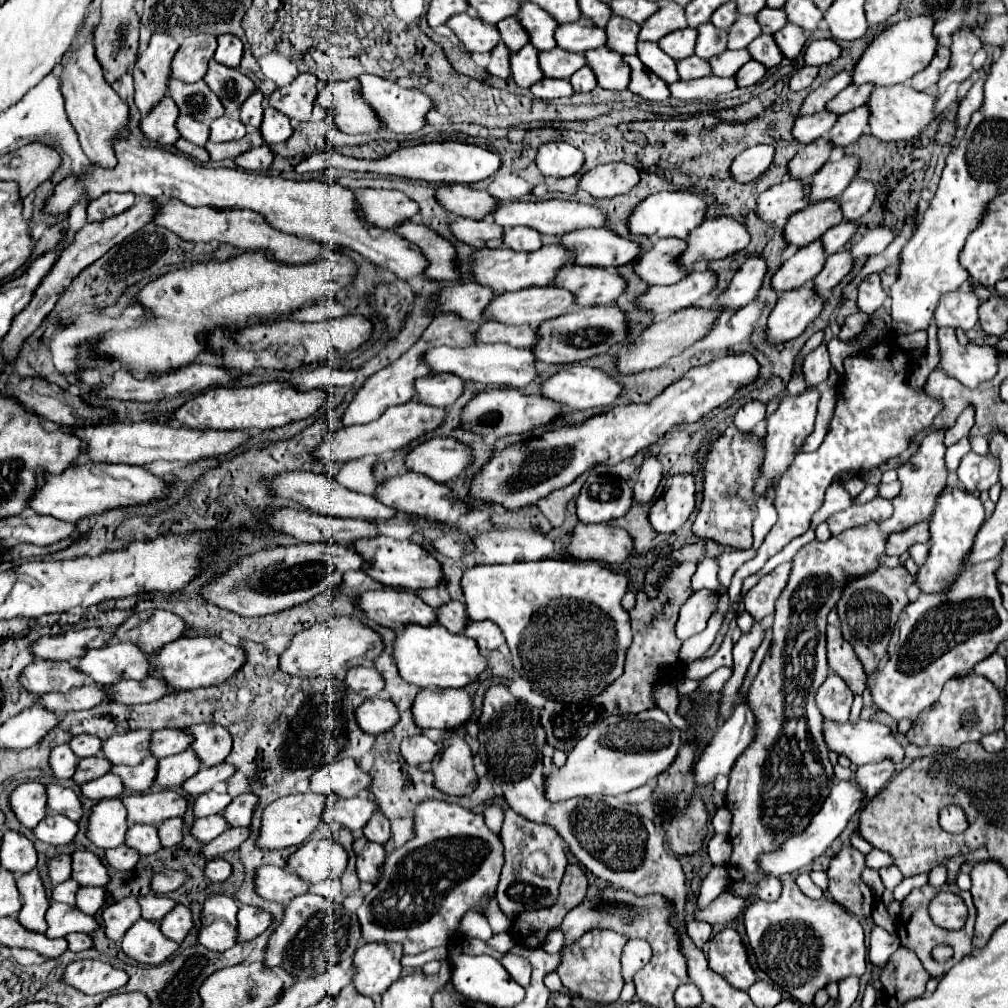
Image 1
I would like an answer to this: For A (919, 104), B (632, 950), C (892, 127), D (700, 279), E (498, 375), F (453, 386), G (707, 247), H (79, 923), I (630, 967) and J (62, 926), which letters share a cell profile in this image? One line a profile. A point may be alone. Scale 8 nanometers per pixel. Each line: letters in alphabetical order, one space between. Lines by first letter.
A C
B I
D
E
F
G
H J

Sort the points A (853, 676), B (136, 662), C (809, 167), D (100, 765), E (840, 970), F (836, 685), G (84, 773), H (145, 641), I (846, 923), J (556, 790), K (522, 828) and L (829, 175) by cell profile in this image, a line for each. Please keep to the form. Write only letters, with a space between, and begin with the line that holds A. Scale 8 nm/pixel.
A
B
C
D G
E I
F
H
J
K
L

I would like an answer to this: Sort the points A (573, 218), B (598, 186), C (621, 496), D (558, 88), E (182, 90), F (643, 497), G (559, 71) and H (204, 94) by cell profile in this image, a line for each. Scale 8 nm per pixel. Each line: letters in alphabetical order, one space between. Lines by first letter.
A
B
C
D
E H
F
G

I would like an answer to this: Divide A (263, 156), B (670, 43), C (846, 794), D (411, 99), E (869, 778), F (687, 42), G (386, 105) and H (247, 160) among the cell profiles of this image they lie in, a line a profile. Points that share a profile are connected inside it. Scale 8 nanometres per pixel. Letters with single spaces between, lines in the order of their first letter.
A H
B F
C
D G
E

